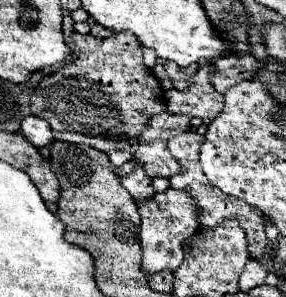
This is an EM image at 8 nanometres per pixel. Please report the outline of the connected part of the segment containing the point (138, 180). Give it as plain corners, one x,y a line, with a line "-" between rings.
135,164
135,168
131,170
131,174
121,178
121,184
129,190
129,194
133,196
133,200
143,200
147,196
151,196
151,192
155,192
151,176
147,176
147,172
143,170
141,164

